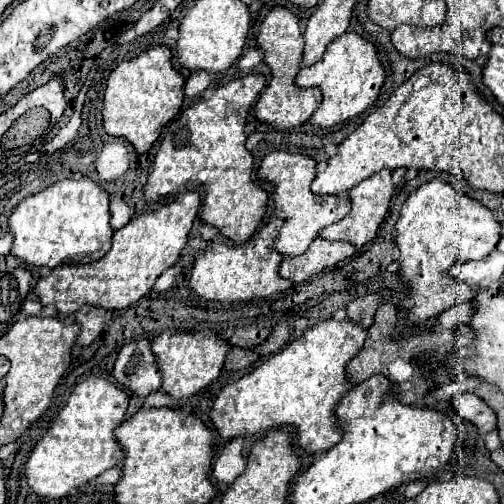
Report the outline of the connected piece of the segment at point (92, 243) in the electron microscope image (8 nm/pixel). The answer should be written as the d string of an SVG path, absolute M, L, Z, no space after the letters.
M91 178L61 180L39 194L27 196L11 214L9 230L15 234L11 254L33 266L87 264L99 260L109 248L113 228L109 224L109 194Z

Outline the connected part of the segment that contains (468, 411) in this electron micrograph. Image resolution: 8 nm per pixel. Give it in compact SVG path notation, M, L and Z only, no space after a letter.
M461 392L453 398L453 404L459 410L459 414L463 416L463 420L473 422L479 428L479 432L495 430L497 416L483 400L479 400L479 396L471 392Z

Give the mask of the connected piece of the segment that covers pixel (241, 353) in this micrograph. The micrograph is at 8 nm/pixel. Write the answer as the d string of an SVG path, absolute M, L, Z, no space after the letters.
M233 348L227 358L225 358L225 368L227 370L243 370L251 364L255 364L257 360L261 360L261 356L255 352L255 350L249 350L249 348Z

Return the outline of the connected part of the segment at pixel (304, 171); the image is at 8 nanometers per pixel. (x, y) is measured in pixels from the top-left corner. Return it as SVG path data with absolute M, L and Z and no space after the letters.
M273 150L261 162L257 176L261 180L269 180L275 184L275 206L285 218L285 226L281 228L281 234L277 236L275 242L275 248L285 256L303 254L323 228L339 222L351 210L351 200L347 196L333 196L333 194L319 196L311 190L311 182L317 176L315 170L317 170L315 158L297 152Z

